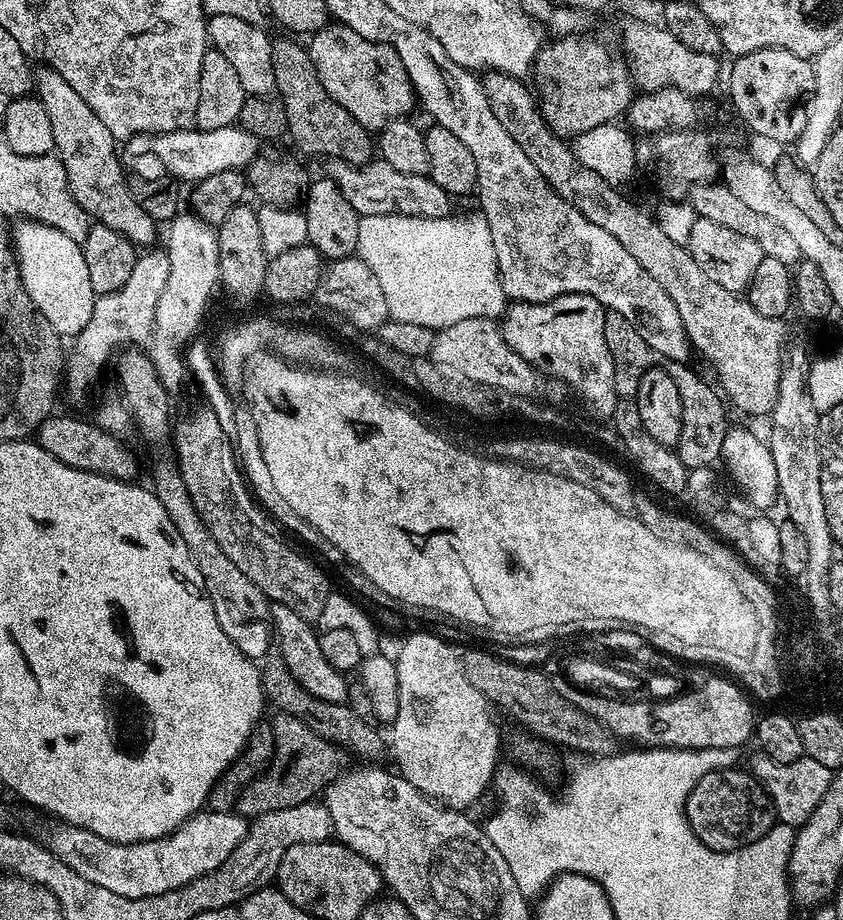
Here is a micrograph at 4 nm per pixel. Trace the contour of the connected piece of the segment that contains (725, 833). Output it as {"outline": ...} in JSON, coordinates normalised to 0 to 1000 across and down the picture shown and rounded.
{"outline":[[[843,836],[817,857],[813,887],[824,909],[848,926],[870,926],[904,911],[922,895],[911,861],[888,838]]]}

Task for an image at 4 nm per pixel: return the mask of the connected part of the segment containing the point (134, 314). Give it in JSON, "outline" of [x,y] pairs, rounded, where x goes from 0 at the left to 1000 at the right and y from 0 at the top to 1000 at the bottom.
{"outline":[[[171,272],[163,277],[159,293],[154,293],[154,302],[149,302],[140,315],[114,323],[107,350],[102,350],[102,354],[84,371],[85,378],[83,374],[78,387],[78,415],[81,411],[83,425],[97,426],[107,421],[117,411],[119,400],[127,396],[129,399],[135,384],[144,376],[166,372],[161,370],[171,372],[179,366],[183,337],[187,333],[187,324],[192,322],[192,311],[197,311],[197,301],[202,298],[198,273],[180,273],[185,272]]]}

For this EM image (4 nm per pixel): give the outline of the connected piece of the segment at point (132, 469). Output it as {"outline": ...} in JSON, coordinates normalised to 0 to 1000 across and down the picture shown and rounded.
{"outline":[[[53,452],[46,465],[40,470],[42,482],[55,489],[55,493],[64,493],[69,502],[98,513],[110,513],[117,517],[129,517],[132,522],[157,524],[163,521],[161,512],[166,504],[161,496],[146,483],[144,475],[135,470],[117,465],[108,455],[94,457],[90,452]]]}

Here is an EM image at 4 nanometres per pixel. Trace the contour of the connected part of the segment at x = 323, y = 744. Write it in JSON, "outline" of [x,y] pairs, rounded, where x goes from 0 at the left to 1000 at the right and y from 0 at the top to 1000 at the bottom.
{"outline":[[[329,773],[326,777],[320,783],[327,812],[325,824],[317,839],[302,843],[280,868],[279,882],[291,889],[302,889],[320,885],[320,880],[339,880],[344,876],[374,871],[410,835],[409,814],[393,809],[382,802],[382,798],[375,798],[368,789],[363,789],[363,785],[349,780],[349,776]]]}

